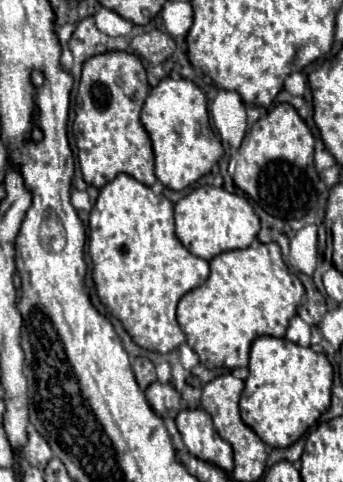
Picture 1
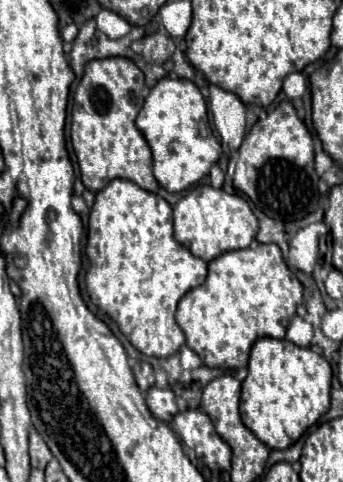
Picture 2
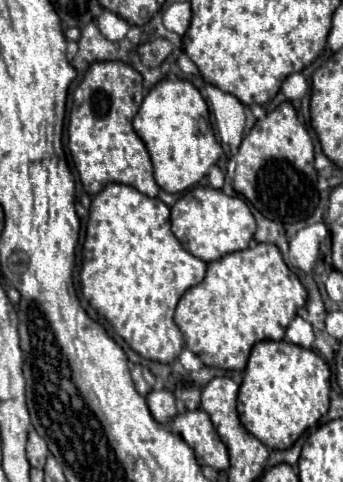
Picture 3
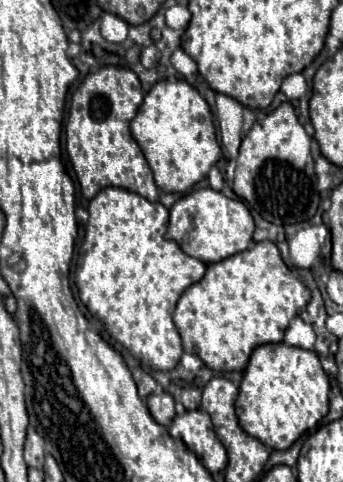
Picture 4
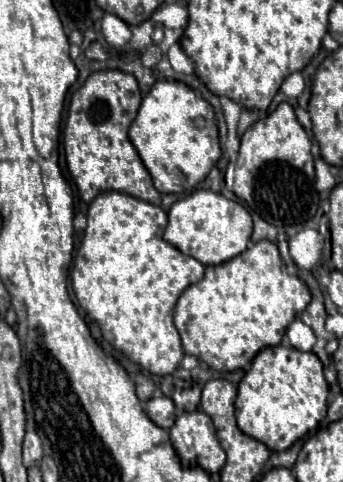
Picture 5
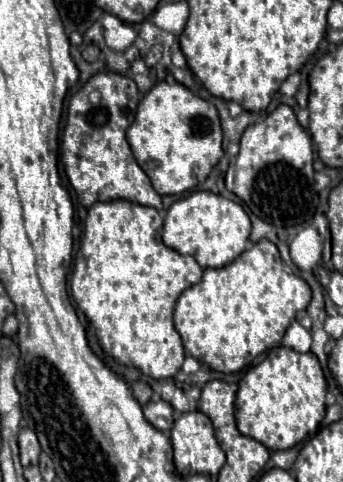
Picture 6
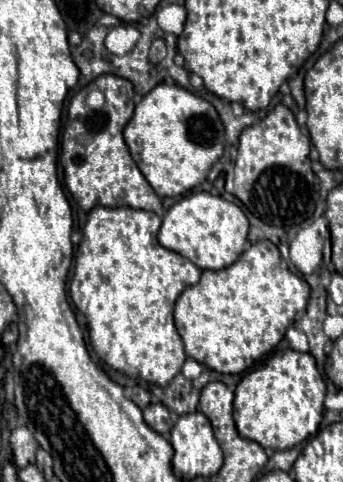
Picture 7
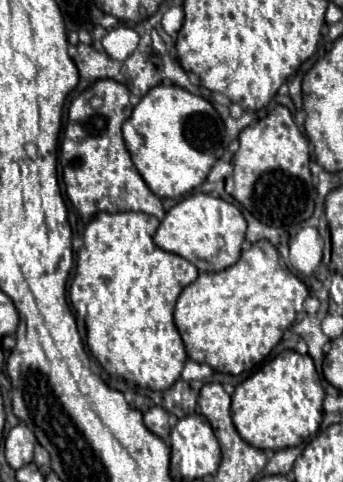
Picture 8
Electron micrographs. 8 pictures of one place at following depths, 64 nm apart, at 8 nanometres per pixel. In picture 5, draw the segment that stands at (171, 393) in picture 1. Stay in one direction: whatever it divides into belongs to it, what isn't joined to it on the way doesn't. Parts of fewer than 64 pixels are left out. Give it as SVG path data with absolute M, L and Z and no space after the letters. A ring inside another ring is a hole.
M154 396L154 398L150 398L146 402L146 414L150 416L150 420L154 424L158 424L160 428L166 428L166 430L170 430L174 420L176 420L174 402L168 396Z

